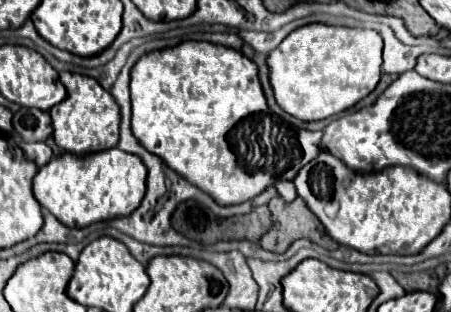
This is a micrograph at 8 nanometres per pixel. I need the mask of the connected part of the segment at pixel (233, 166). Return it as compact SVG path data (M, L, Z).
M183 42L175 48L145 54L131 70L131 128L139 144L179 172L189 184L209 194L219 206L253 200L277 180L293 180L295 174L319 154L321 132L277 126L263 96L257 66L241 52L211 44Z

